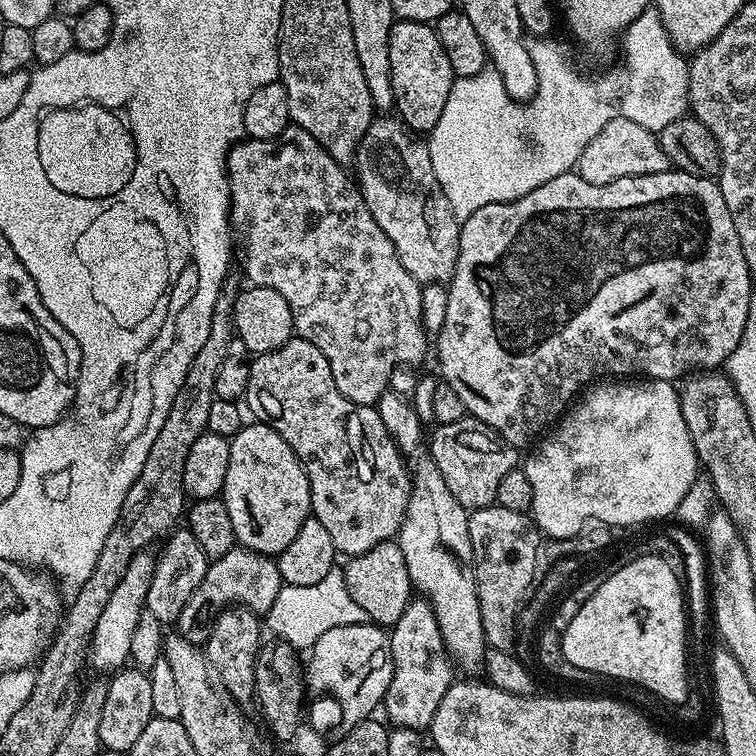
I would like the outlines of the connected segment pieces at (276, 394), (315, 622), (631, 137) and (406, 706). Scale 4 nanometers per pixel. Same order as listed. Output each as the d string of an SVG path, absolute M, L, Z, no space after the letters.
M299 338L287 340L278 350L261 352L250 363L250 378L246 393L246 405L261 424L269 424L294 450L304 467L310 482L312 516L330 533L337 553L351 558L374 550L378 542L391 540L399 533L400 523L406 514L406 506L412 489L412 478L404 457L396 449L382 418L378 418L375 407L350 402L334 386L334 374L330 374L330 362L314 342Z
M339 567L332 568L322 582L314 582L314 586L290 586L285 584L280 589L278 598L274 598L274 606L266 613L266 628L273 633L275 639L285 640L297 650L310 650L326 630L334 630L334 626L350 626L351 624L369 623L366 610L350 598L350 590L346 590L344 573Z
M617 118L607 123L605 127L582 150L575 171L586 182L594 186L602 186L614 182L618 178L645 176L669 171L670 165L662 148L657 133L643 129L636 122L626 118Z
M413 599L402 610L402 618L391 625L392 677L384 695L382 712L388 715L387 723L397 728L409 728L419 733L431 729L434 710L442 702L442 694L454 683L454 665L442 642L438 618L434 618L427 599Z

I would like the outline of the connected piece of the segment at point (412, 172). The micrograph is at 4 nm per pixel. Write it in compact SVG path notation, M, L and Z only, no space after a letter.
M373 119L372 125L362 134L356 146L354 176L370 214L374 214L374 222L382 226L382 234L386 234L386 238L390 238L394 244L402 266L406 266L406 270L421 286L443 285L452 279L454 266L458 262L461 221L450 210L450 202L446 202L446 194L442 194L438 186L427 143L420 141L419 144L416 141L419 139L399 119L391 119Z

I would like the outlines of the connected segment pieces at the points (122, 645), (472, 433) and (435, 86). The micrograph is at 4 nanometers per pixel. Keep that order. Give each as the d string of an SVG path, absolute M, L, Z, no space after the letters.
M145 550L134 554L130 566L126 566L126 574L122 574L122 582L118 582L114 594L110 594L110 602L106 602L106 610L102 610L102 615L98 617L98 624L94 626L92 645L88 647L88 664L91 667L112 674L129 663L134 626L138 626L138 618L146 610L144 599L155 565L156 556L151 551Z
M467 414L458 422L446 422L435 430L437 432L430 436L430 451L434 462L438 462L438 470L442 470L442 478L446 478L446 486L450 486L450 494L454 494L460 505L469 510L493 507L499 483L506 478L506 474L510 474L512 468L517 467L517 449L506 443L490 426L486 426L486 422L475 420Z
M397 19L390 30L390 82L394 90L394 112L413 133L431 132L438 118L442 118L453 79L450 58L446 58L446 50L442 50L442 42L438 42L435 27L422 21Z

